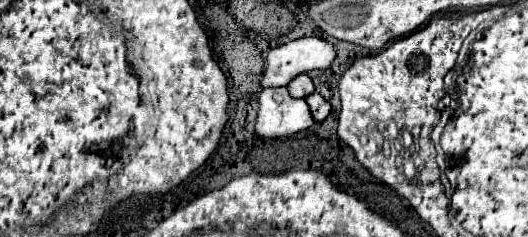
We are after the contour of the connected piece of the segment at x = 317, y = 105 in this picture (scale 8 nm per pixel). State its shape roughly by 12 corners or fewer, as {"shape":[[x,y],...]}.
{"shape":[[320,95],[306,97],[314,121],[324,121],[330,113],[330,103]]}

